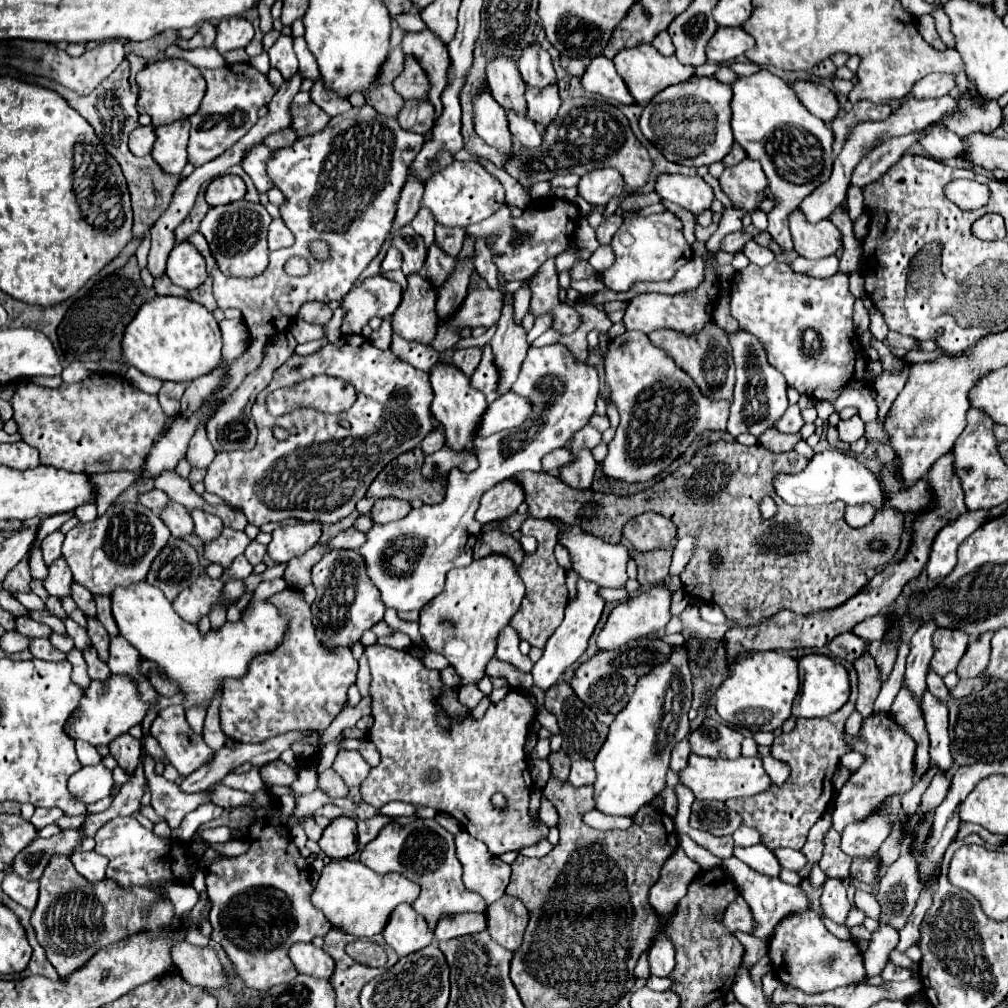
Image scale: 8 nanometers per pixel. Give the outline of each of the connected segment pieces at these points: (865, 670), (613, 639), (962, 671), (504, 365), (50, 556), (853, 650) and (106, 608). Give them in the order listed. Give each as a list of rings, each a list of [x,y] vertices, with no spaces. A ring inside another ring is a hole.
[[[865,650],[865,654],[861,658],[857,658],[853,662],[857,676],[859,676],[859,696],[857,696],[857,710],[863,714],[863,718],[867,718],[873,712],[873,704],[875,698],[881,690],[881,672],[879,666],[875,664],[875,658],[869,654],[869,650]]]
[[[663,584],[661,586],[655,586],[655,588],[649,588],[643,594],[629,598],[623,604],[617,604],[617,608],[611,610],[611,614],[609,614],[603,630],[599,632],[597,650],[599,652],[603,652],[603,650],[615,650],[615,648],[621,648],[623,644],[627,644],[631,640],[637,640],[641,636],[659,632],[661,628],[665,628],[665,624],[671,618],[669,604],[671,604],[671,592]]]
[[[991,632],[981,634],[979,638],[983,640],[973,640],[967,646],[967,652],[963,654],[959,666],[957,666],[957,674],[961,678],[975,678],[979,676],[979,672],[987,666],[989,662],[989,644],[991,644]],[[989,638],[989,640],[985,640]]]
[[[505,292],[505,306],[497,322],[497,332],[491,340],[495,366],[499,370],[499,394],[507,394],[511,390],[511,382],[515,382],[515,378],[519,376],[519,366],[523,364],[523,358],[529,350],[525,336],[527,332],[523,330],[523,326],[513,324],[513,294]]]
[[[53,532],[49,534],[43,544],[41,544],[41,552],[43,552],[43,560],[47,566],[51,566],[51,562],[55,562],[61,556],[61,544],[63,544],[63,534],[61,532]]]
[[[847,632],[847,634],[835,636],[833,642],[829,642],[827,648],[829,648],[829,652],[831,652],[835,658],[853,662],[857,656],[863,654],[865,642],[863,642],[859,636],[855,636],[853,632]]]
[[[95,596],[95,602],[97,602],[97,618],[99,618],[99,622],[105,626],[105,630],[109,632],[109,636],[113,636],[113,638],[119,636],[115,618],[113,618],[113,614],[111,614],[111,598]]]

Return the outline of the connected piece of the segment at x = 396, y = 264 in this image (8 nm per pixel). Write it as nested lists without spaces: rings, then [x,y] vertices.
[[[395,246],[389,248],[389,252],[387,252],[385,260],[383,260],[383,266],[381,266],[383,272],[399,270],[399,268],[401,268],[401,260],[403,260],[403,254],[399,254],[399,250],[395,250]]]

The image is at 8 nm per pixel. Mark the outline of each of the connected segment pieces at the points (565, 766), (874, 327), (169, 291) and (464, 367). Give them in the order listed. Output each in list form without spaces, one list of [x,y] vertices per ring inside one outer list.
[[[563,750],[551,752],[547,760],[549,760],[549,764],[551,764],[551,776],[553,776],[553,778],[559,778],[561,782],[565,782],[567,776],[569,776],[569,766],[571,766],[569,758],[565,756],[565,752],[563,752]]]
[[[873,308],[873,312],[871,312],[871,326],[869,326],[869,330],[871,330],[871,334],[877,338],[877,340],[885,340],[887,338],[887,324],[885,324],[885,320],[883,320],[883,316],[881,316],[881,312],[877,312],[875,308]]]
[[[167,276],[161,280],[155,280],[155,292],[157,296],[177,296],[177,298],[185,298],[187,292],[179,286],[175,286]]]
[[[465,348],[465,350],[457,350],[451,358],[451,364],[455,364],[455,368],[459,368],[463,374],[467,374],[467,378],[471,378],[471,374],[475,372],[475,368],[481,362],[481,348]]]

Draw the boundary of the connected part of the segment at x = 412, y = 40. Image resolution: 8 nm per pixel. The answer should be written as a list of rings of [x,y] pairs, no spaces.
[[[423,30],[423,32],[405,32],[405,38],[401,40],[401,50],[407,56],[413,56],[427,72],[431,80],[429,102],[435,106],[437,114],[441,114],[441,90],[447,84],[447,68],[449,68],[447,46],[441,44],[439,38],[435,38],[429,30]]]

